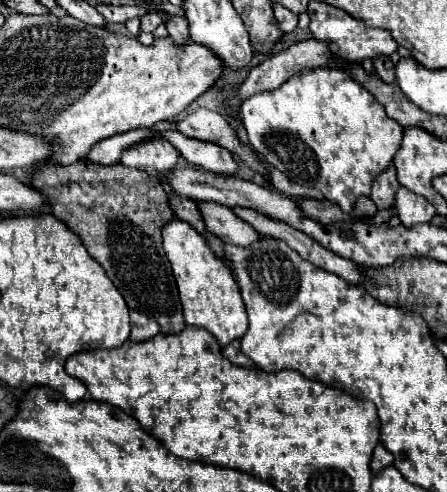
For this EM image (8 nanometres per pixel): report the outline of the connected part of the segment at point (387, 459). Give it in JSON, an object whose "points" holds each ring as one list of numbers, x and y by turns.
{"points":[[378,444,374,450,374,456,372,456,372,472,380,472,382,468,390,466,392,462,394,462,392,454,382,444]]}

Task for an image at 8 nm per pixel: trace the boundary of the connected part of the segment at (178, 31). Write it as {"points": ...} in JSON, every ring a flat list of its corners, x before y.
{"points":[[170,14,168,20,166,20,166,30,168,34,172,36,172,40,176,44,184,44,186,40,190,40,190,34,188,34,188,22,184,16,176,16,176,14]]}

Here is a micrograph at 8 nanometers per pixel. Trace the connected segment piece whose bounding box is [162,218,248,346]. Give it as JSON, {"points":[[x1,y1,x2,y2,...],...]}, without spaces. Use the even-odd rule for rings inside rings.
{"points":[[172,218,168,224,164,224,162,238,164,238,162,246,166,258,170,260,172,274,178,284,178,294,186,324,206,328,208,332,214,334,220,346,226,346,236,338,242,338,248,330,248,316,230,268,208,248,204,236,200,236,184,220]]}

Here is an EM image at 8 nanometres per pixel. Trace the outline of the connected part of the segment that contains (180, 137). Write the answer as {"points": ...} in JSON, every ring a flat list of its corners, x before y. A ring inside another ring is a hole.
{"points":[[176,130,162,132,160,138,172,142,174,148,178,148,178,152,196,168,204,168,204,170,210,170,214,174,232,174,238,168,238,162,234,160,234,156,228,150,218,148,216,144,188,138]]}

